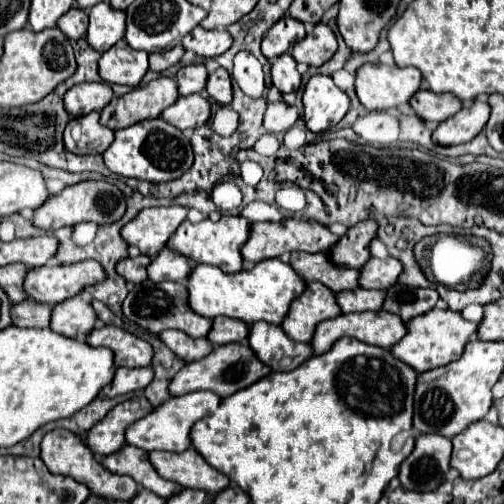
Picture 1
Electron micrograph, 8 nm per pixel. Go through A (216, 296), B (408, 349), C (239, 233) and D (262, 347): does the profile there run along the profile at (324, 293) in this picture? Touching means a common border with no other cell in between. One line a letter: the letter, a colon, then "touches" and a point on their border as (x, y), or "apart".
A: touches (291, 303)
B: apart
C: apart
D: touches (291, 337)

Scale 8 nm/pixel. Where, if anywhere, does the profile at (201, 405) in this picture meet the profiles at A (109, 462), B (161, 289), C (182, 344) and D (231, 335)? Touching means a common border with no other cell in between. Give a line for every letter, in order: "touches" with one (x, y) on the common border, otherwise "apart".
A: touches (137, 447)
B: apart
C: apart
D: apart

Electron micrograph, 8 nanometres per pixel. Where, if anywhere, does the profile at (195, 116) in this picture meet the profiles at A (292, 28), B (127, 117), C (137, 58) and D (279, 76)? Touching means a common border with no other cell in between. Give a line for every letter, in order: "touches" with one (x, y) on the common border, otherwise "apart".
A: apart
B: touches (169, 105)
C: apart
D: apart

